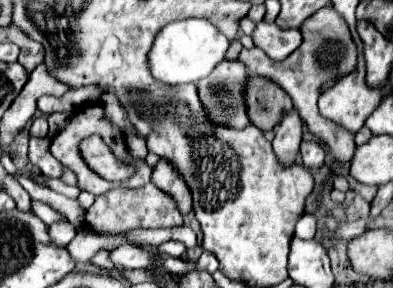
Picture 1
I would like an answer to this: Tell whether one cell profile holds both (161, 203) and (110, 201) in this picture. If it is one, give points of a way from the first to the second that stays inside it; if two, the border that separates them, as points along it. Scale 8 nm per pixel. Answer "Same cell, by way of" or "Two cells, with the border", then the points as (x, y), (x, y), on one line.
Same cell, by way of (135, 201)

